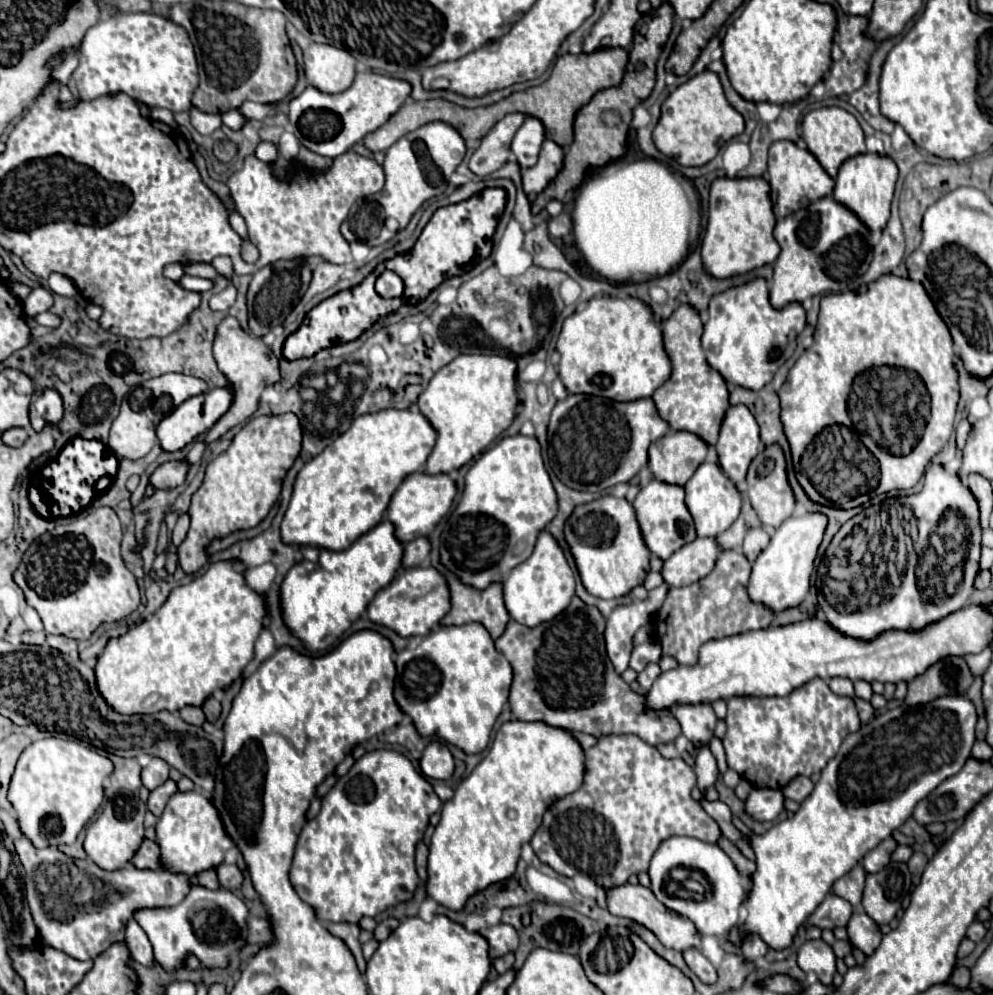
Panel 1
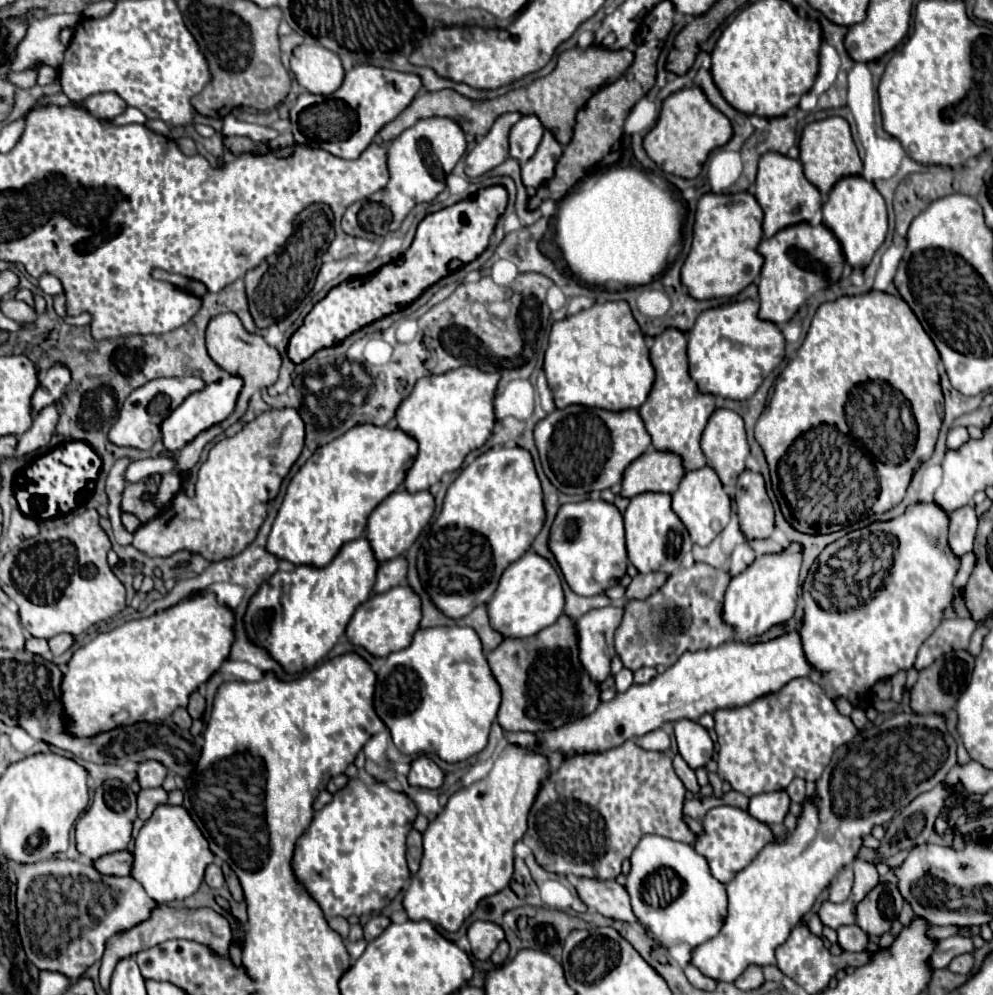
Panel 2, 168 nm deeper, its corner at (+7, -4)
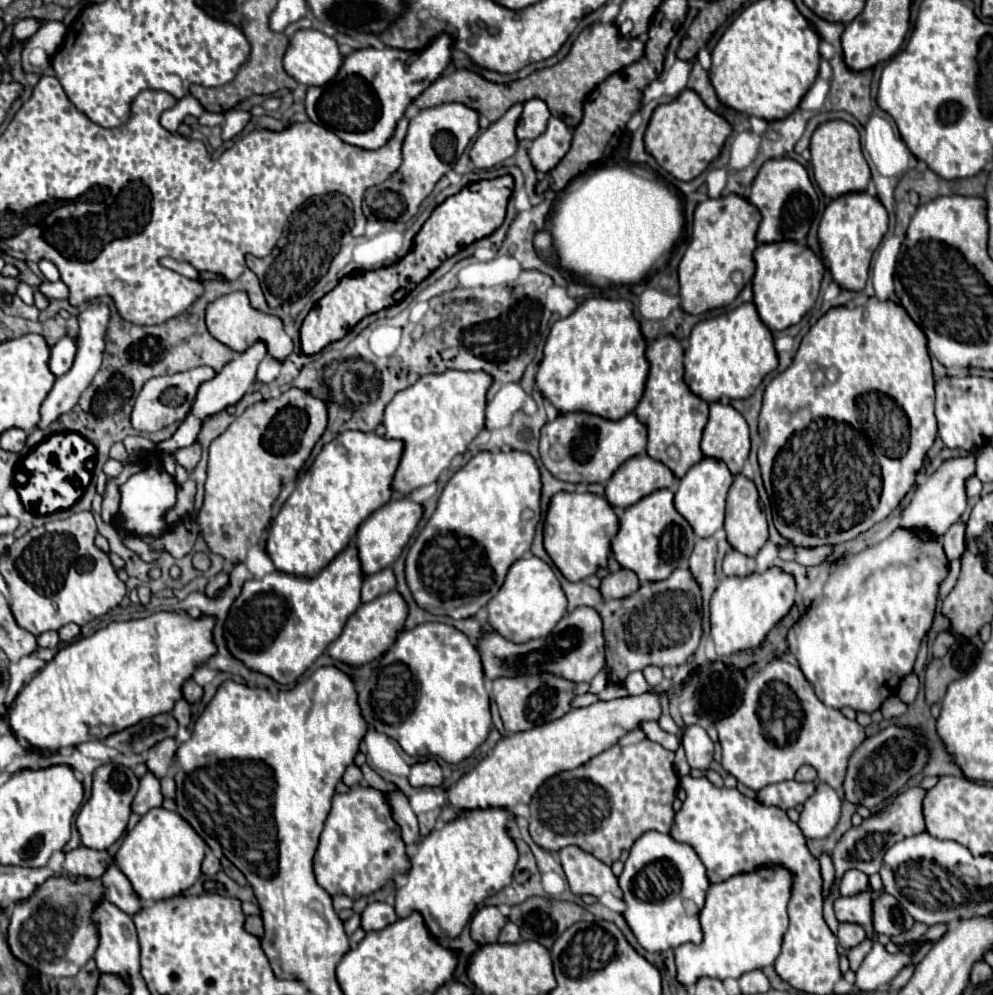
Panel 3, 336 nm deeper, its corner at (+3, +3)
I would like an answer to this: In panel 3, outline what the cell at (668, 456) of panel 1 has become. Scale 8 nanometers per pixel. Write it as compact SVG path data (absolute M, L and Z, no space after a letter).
M647 454L629 458L605 484L605 498L613 508L629 508L655 490L671 488L671 470Z

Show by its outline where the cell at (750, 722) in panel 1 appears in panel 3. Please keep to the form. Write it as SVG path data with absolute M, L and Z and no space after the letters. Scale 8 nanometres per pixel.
M773 658L761 664L751 674L739 710L717 722L717 732L723 750L721 766L741 784L753 790L761 790L767 784L777 784L783 780L793 780L797 768L803 764L813 766L821 782L827 782L831 788L839 790L843 784L843 774L847 770L847 758L851 758L851 750L855 750L855 746L859 746L859 742L863 742L865 738L865 730L855 720L847 720L839 710L825 706L815 696L799 666L781 658Z

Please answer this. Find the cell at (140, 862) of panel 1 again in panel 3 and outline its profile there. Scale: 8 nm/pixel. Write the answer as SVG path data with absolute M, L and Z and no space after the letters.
M79 846L71 852L65 852L63 872L69 876L79 876L87 880L97 880L109 868L109 854L103 850L93 850L87 846Z

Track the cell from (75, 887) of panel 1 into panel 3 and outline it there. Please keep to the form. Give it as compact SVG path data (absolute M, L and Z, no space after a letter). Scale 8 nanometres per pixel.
M75 876L47 880L31 898L15 904L13 908L7 928L7 944L11 954L41 974L53 978L75 976L95 954L99 938L97 928L91 922L91 912L103 894L103 886L93 880Z

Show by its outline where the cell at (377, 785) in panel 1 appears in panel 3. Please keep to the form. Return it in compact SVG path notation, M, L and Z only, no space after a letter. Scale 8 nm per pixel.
M357 786L347 794L335 794L331 802L331 812L327 816L319 848L315 854L315 876L317 882L331 894L345 894L353 900L367 896L375 890L379 890L393 874L407 874L409 860L405 854L405 844L401 840L399 826L391 818L391 810L385 802L385 796L369 786Z

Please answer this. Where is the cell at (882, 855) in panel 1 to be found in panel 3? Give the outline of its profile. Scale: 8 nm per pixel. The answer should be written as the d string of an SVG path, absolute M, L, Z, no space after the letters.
M871 890L851 898L837 898L835 916L839 922L853 922L861 926L869 924L871 922Z

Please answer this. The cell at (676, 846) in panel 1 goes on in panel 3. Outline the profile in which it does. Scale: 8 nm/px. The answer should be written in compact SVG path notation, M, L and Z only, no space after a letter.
M643 834L629 852L625 868L619 876L619 886L623 890L623 902L627 906L623 918L637 942L647 952L663 952L685 942L699 944L703 940L699 912L705 904L709 880L705 866L691 846L675 842L669 834Z

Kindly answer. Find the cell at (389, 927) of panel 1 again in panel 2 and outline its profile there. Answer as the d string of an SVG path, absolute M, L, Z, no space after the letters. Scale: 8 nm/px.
M375 915L369 919L369 923L363 927L365 929L365 941L373 941L375 937L379 937L387 927L391 925L389 917L385 915Z

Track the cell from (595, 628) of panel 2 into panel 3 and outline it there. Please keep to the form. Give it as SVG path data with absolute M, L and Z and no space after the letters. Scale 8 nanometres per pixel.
M579 608L571 614L565 614L553 632L547 638L529 640L525 644L515 644L503 638L497 632L483 630L483 638L475 642L481 662L483 662L483 674L489 680L501 678L501 676L527 676L527 674L559 674L561 678L567 678L571 682L591 682L591 678L603 668L605 656L603 656L603 624L599 614L593 608Z

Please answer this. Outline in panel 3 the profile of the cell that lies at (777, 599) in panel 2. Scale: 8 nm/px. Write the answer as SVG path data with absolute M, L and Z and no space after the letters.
M769 568L761 574L749 574L745 578L723 578L715 588L709 602L709 634L713 638L719 656L757 648L767 632L791 610L795 596L795 580L779 568Z

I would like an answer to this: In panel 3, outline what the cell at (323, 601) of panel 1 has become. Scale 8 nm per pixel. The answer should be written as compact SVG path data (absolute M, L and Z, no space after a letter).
M353 544L337 554L315 578L299 578L275 570L261 580L247 580L225 622L223 636L231 656L239 658L249 670L265 674L281 686L295 684L343 632L347 618L361 604L361 582L363 572L359 570Z

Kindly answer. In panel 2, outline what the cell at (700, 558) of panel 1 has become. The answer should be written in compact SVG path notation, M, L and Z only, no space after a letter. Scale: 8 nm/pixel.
M645 573L645 575L635 575L631 585L627 587L627 597L629 599L645 599L653 593L657 593L665 581L667 581L669 573Z

